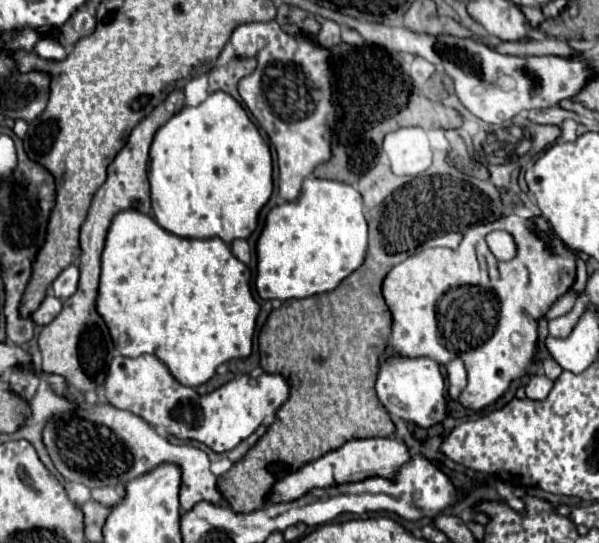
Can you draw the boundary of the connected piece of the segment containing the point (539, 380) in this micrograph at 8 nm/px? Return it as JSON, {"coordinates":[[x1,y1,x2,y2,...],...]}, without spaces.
{"coordinates":[[538,374,538,376,532,376,528,386,526,386,526,396,530,400,546,400,546,396,550,394,552,390,552,380,548,380,544,374]]}

